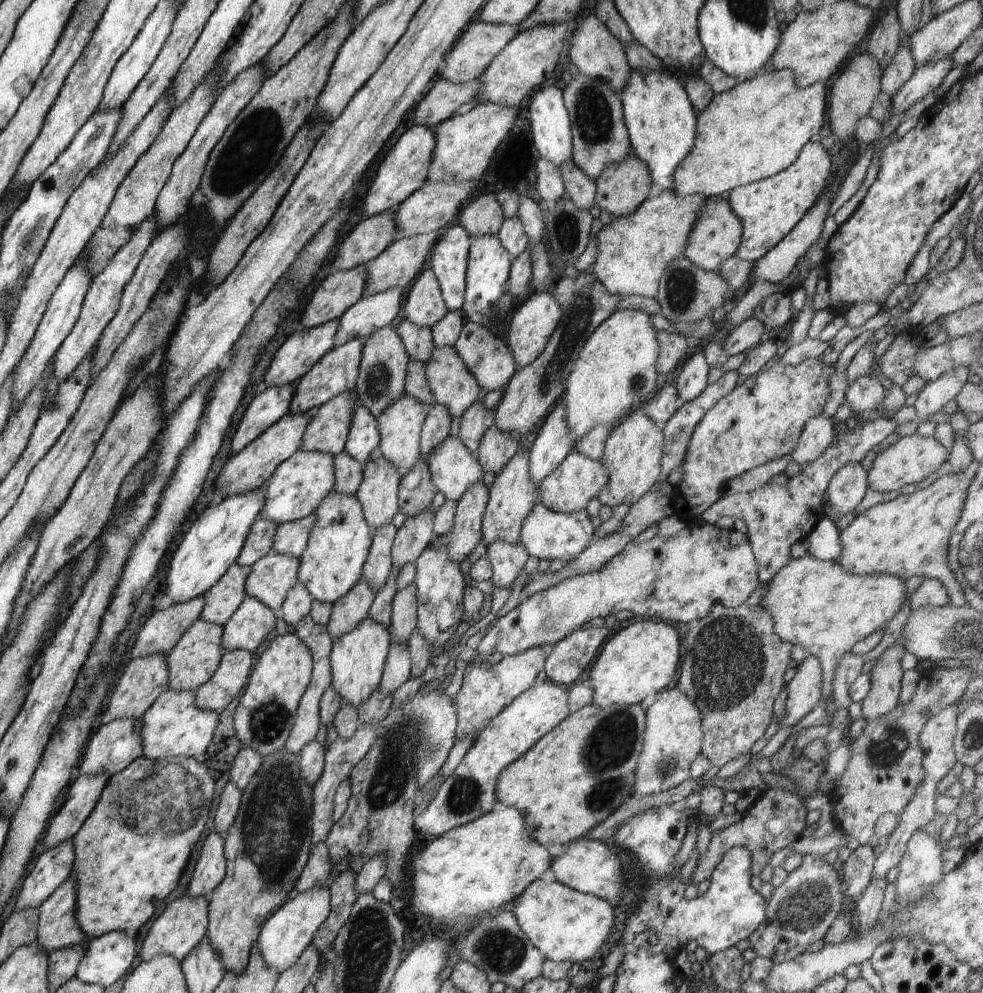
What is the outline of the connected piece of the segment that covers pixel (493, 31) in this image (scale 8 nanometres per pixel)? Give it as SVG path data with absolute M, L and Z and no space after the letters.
M470 21L445 56L437 78L454 84L478 80L479 76L490 66L494 57L518 34L518 30L516 25L493 25Z

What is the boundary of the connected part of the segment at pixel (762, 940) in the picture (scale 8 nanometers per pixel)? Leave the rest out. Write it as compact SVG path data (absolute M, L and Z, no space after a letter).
M802 855L802 864L774 888L766 908L766 918L748 938L758 957L772 960L774 965L797 958L809 946L824 939L830 926L841 914L844 891L839 869L833 869L823 858Z

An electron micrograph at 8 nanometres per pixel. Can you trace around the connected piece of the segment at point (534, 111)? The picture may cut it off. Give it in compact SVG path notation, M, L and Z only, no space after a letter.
M562 84L550 85L549 87L536 88L532 94L530 94L526 101L526 108L528 114L528 122L532 128L532 138L536 148L538 149L540 157L546 157L552 164L555 164L558 168L564 163L568 164L572 161L572 126L570 123L570 116L568 110L566 110L566 104L563 101L563 89Z

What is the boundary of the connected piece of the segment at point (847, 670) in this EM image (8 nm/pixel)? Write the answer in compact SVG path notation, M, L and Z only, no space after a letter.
M852 651L838 660L838 666L834 670L834 680L832 680L832 694L834 694L836 707L848 708L852 704L850 686L861 673L867 671L867 667L864 658L852 654Z

